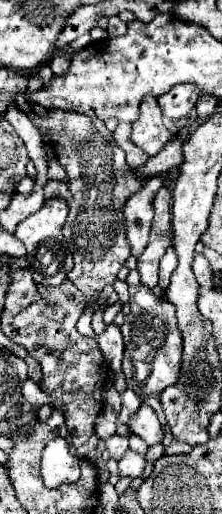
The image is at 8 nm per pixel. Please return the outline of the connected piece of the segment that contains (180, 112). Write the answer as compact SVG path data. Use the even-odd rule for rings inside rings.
M176 85L164 97L160 97L158 103L166 117L178 119L188 115L198 99L200 99L200 91L196 89L196 85Z

